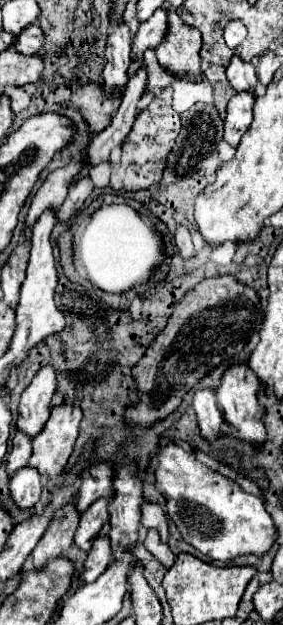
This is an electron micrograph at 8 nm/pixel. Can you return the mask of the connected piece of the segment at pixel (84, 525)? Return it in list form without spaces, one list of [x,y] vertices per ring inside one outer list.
[[[97,499],[79,521],[79,529],[75,533],[75,545],[83,551],[89,551],[93,545],[93,539],[101,533],[101,529],[109,523],[107,513],[107,499]]]

